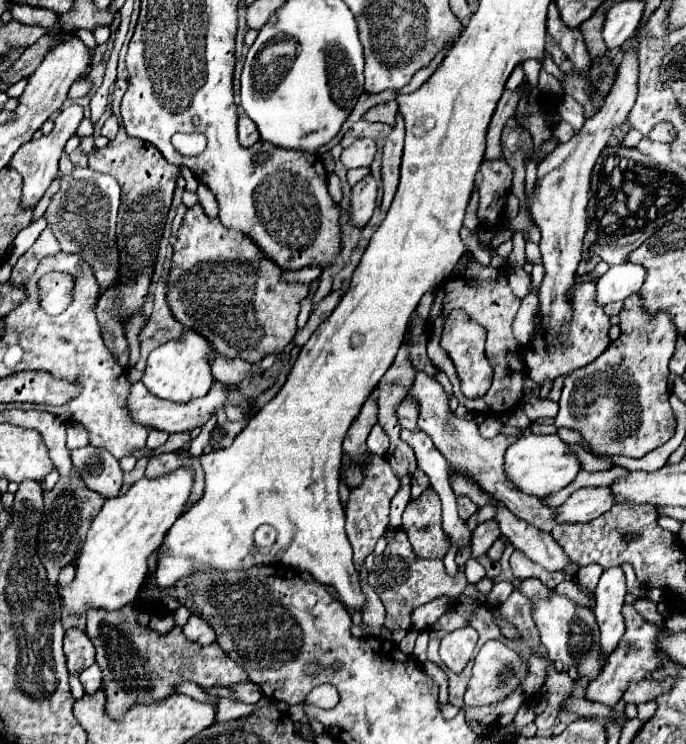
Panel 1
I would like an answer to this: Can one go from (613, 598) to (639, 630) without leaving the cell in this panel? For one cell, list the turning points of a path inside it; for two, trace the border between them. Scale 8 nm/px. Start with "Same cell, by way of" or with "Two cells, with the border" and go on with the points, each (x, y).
Two cells, with the border (606, 657), (616, 651), (617, 645), (624, 637), (625, 620), (621, 615), (621, 609), (623, 609), (625, 603)

